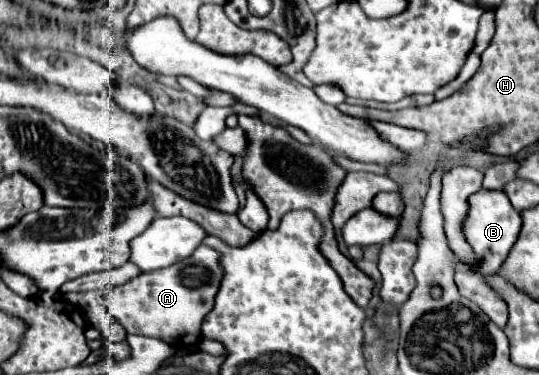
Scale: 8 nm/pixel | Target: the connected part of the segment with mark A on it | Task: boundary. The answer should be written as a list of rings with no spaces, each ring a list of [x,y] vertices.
[[[200,245],[188,259],[182,259],[172,267],[148,271],[132,279],[132,283],[104,291],[102,305],[128,333],[156,337],[172,347],[186,347],[200,341],[202,319],[214,307],[222,277],[220,253],[208,245]]]

